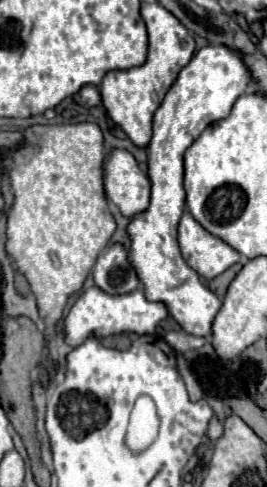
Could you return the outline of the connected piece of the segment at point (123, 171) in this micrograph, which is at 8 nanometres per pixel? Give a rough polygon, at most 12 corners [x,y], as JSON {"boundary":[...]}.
{"boundary":[[128,151],[104,165],[106,195],[122,215],[148,209],[150,179]]}

